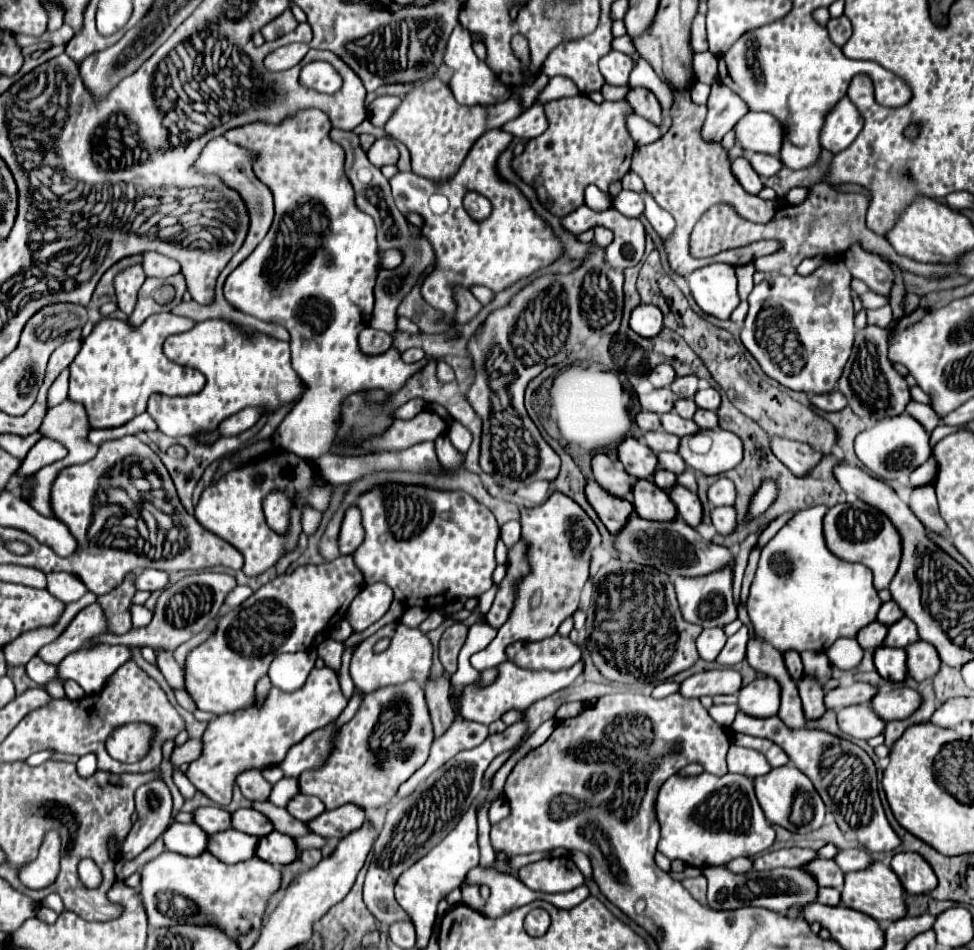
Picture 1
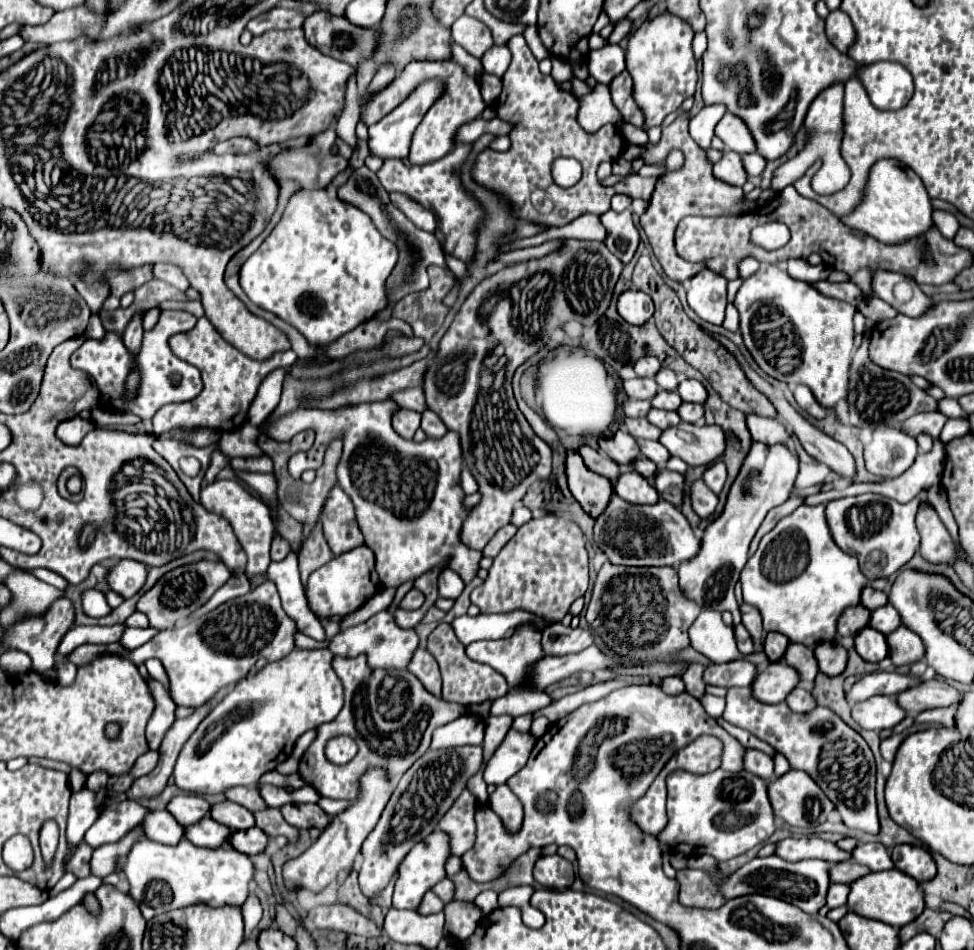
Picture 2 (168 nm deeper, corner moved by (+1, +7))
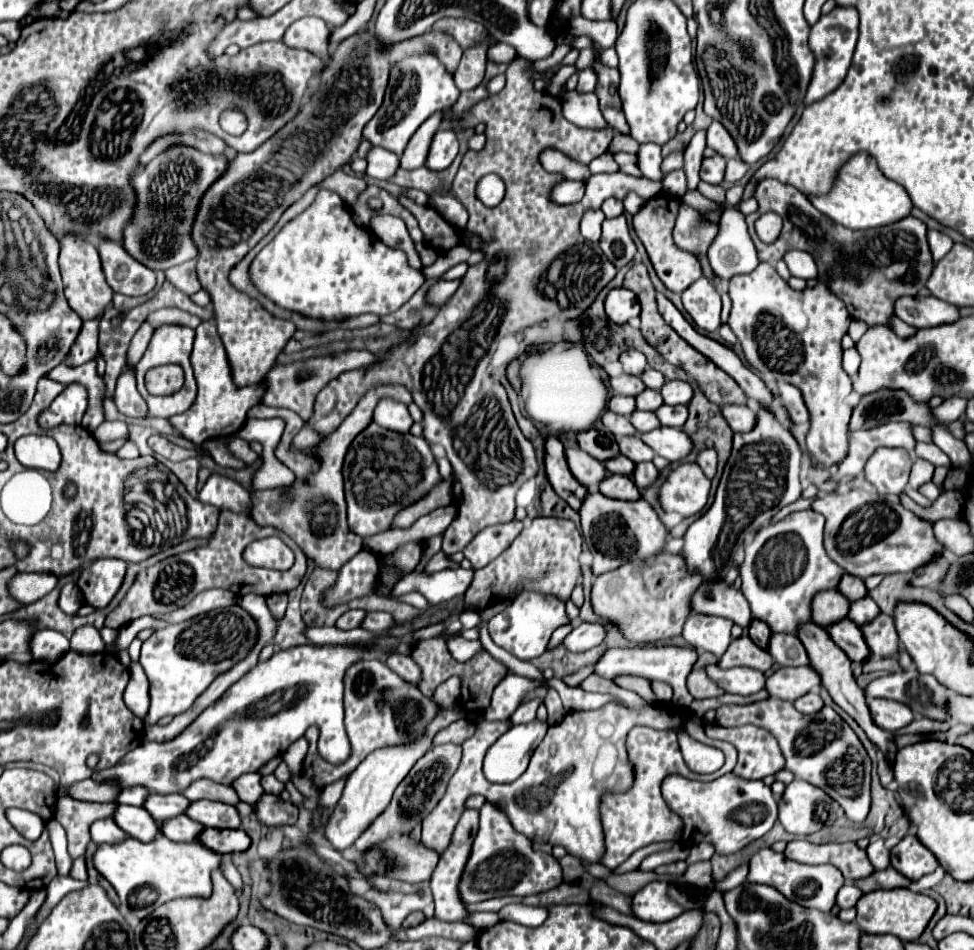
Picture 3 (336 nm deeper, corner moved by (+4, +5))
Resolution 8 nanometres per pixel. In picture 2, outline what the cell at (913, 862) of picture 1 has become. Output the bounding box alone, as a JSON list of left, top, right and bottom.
[891,844,935,882]

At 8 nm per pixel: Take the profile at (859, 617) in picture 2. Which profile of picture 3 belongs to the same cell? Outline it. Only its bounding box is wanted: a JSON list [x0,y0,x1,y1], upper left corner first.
[810,590,850,628]

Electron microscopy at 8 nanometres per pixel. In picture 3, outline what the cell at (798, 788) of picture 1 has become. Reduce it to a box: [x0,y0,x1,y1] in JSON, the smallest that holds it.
[778,778,838,836]

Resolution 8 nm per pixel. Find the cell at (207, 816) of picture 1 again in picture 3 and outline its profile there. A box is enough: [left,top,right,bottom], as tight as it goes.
[144,794,190,822]

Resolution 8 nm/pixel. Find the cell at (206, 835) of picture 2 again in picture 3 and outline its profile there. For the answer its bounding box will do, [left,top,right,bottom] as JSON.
[160,814,204,842]

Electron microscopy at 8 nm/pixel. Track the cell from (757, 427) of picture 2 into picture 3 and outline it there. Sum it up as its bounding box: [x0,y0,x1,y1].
[720,404,754,432]

